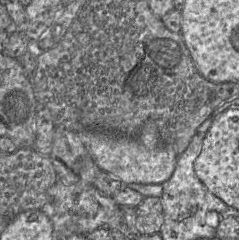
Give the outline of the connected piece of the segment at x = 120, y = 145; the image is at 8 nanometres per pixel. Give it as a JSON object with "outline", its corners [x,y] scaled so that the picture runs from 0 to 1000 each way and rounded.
{"outline":[[[343,542],[322,558],[414,704],[464,725],[515,771],[548,763],[674,771],[728,713],[745,650],[715,608],[678,588],[661,588],[653,604],[603,604],[552,571],[427,546]]]}

